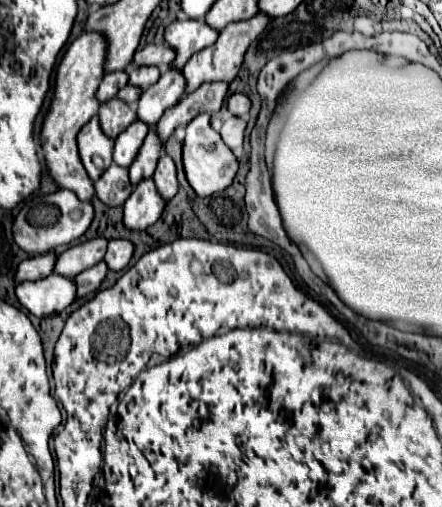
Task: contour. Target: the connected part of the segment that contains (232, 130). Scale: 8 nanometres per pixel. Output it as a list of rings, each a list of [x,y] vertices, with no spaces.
[[[227,117],[227,121],[223,123],[223,127],[219,129],[219,133],[223,135],[223,141],[227,143],[227,147],[231,147],[231,151],[241,157],[243,155],[243,139],[245,139],[245,127],[247,121],[241,117]]]

